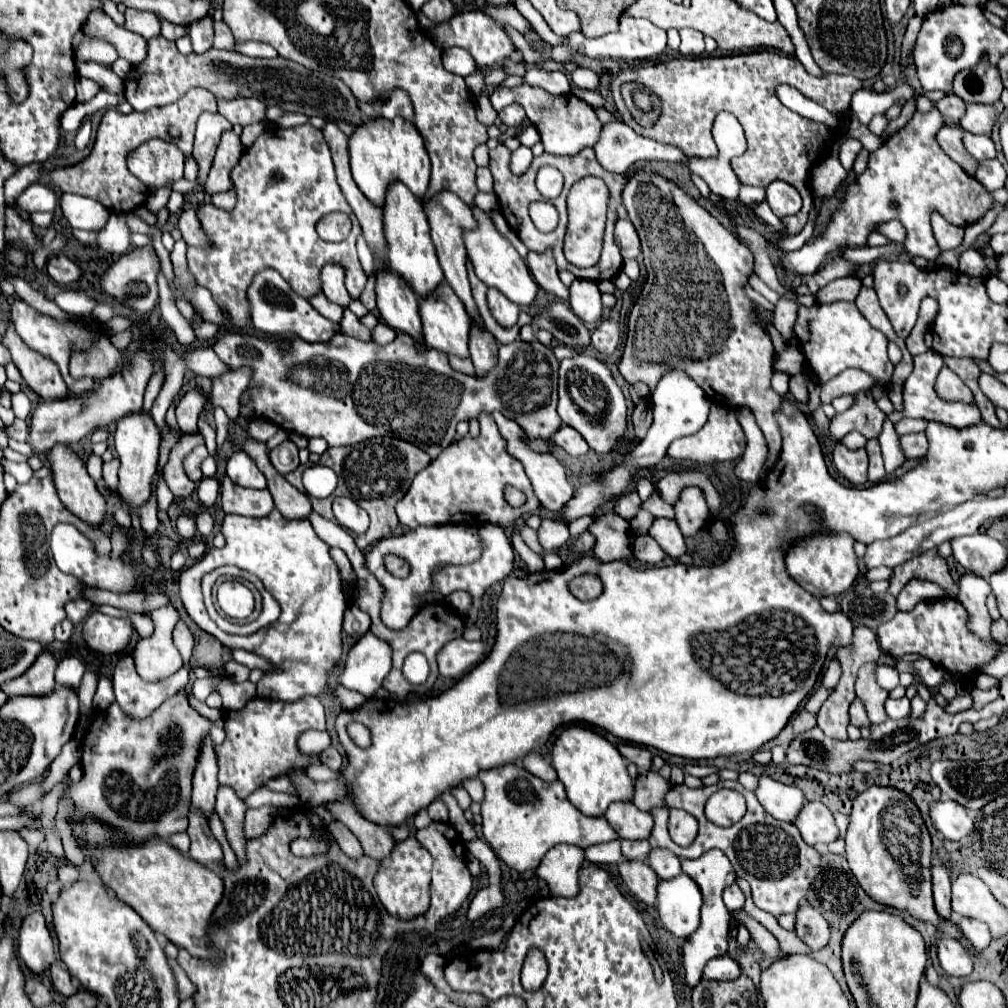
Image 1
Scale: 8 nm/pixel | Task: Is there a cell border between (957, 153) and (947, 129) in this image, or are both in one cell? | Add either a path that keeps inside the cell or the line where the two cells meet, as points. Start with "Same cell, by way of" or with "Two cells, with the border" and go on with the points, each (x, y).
Same cell, by way of (950, 143)

